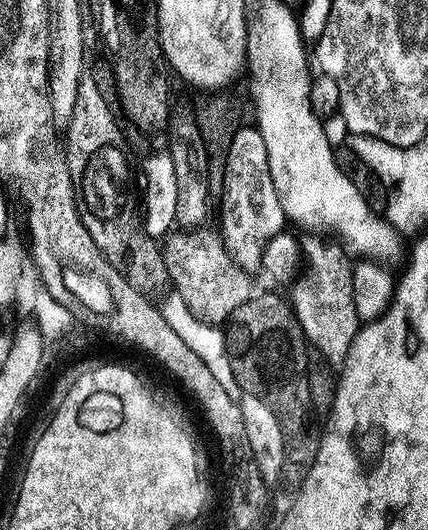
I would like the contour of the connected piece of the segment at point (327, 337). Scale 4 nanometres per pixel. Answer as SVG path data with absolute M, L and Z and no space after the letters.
M352 280L323 281L315 287L303 285L294 291L291 304L301 321L308 344L316 352L318 349L334 367L344 365L363 325L355 311Z

